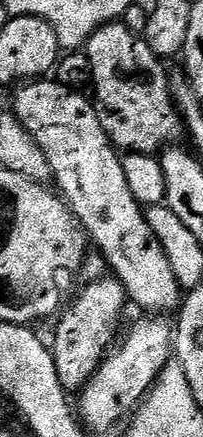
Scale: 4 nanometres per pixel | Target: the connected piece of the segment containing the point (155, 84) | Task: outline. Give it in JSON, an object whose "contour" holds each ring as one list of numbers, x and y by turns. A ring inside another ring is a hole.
{"contour":[[121,20,112,21,86,40,84,52,94,85,94,110,115,149,154,155,181,142,181,137,183,140,182,115,174,104,172,81,166,78,163,58,148,47,145,37,132,32]]}

